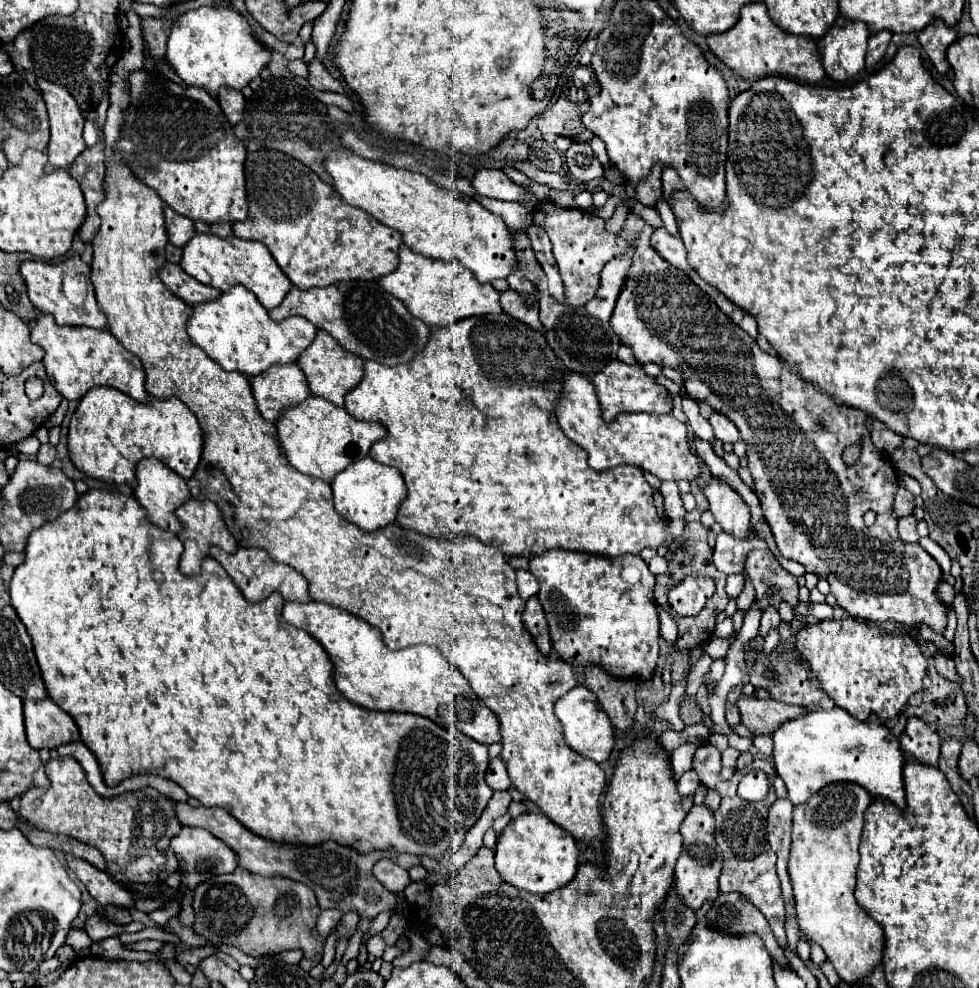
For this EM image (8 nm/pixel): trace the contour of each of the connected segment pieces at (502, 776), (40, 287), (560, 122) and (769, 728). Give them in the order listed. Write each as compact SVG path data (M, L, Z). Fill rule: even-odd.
M496 757L496 759L490 761L490 771L486 773L486 783L494 791L504 791L512 785L510 777L508 777L508 771L506 771L506 763L504 763L502 757Z
M70 257L64 263L40 263L40 261L26 261L22 263L22 277L28 285L28 295L32 305L40 311L40 313L50 313L54 315L56 323L62 327L92 327L92 329L106 329L106 315L98 309L96 305L96 297L94 297L94 287L90 283L90 267L78 257ZM66 277L80 277L78 281L84 281L84 301L82 305L74 305L66 293L64 293L64 279Z
M578 65L576 69L568 69L560 75L558 79L558 87L554 93L554 101L550 103L550 107L538 117L538 129L542 133L556 133L556 135L564 135L570 137L572 141L590 141L594 135L582 125L582 115L588 111L588 101L594 93L600 91L600 85L594 77L594 71L590 67L582 67Z
M742 695L736 705L740 709L742 723L754 735L772 735L774 729L778 729L782 723L798 719L806 713L806 707L786 705L776 699L754 699L746 695Z

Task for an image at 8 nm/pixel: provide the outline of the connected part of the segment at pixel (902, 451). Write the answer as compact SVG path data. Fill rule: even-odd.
M906 439L906 441L890 455L890 459L892 459L892 463L894 463L896 469L900 469L902 473L908 473L908 475L914 477L914 479L918 479L918 477L924 473L922 467L920 467L920 457L918 457L918 453L914 451L914 443L912 443L910 439Z

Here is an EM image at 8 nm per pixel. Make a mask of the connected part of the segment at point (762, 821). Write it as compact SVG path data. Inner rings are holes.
M702 743L696 753L694 753L694 771L698 773L700 781L708 789L716 789L722 797L720 809L714 813L716 817L716 843L722 849L724 857L724 871L720 875L720 891L730 893L736 891L744 895L756 909L762 911L762 915L768 919L774 937L778 939L780 947L786 947L786 933L784 933L784 901L782 901L782 891L780 891L780 881L776 875L776 853L768 845L768 833L766 833L766 823L768 823L768 807L776 799L774 789L770 787L766 799L758 803L746 803L736 795L736 787L746 771L736 771L730 781L720 781L718 769L720 765L720 751L710 745ZM708 755L708 757L702 757ZM700 757L700 761L698 761ZM706 771L706 775L702 773Z

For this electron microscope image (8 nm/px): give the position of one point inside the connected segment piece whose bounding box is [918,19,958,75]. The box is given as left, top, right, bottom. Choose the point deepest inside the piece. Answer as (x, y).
(935, 39)

